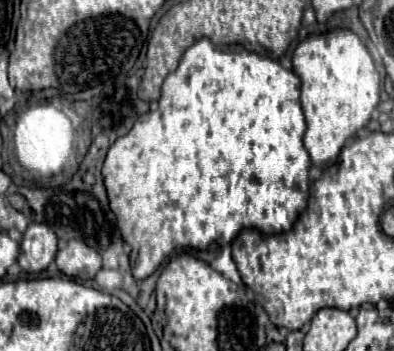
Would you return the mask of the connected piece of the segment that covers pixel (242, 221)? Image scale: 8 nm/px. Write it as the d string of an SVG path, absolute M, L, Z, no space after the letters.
M201 39L201 41L197 41L197 43L193 43L185 53L183 53L183 57L181 57L181 61L179 61L179 67L173 71L173 73L169 73L167 75L167 79L165 79L165 83L163 83L163 93L161 93L161 99L159 99L159 109L155 111L155 113L145 113L145 115L141 115L137 121L135 121L135 125L133 125L133 129L125 135L125 137L119 137L113 145L111 145L111 149L109 149L109 153L107 153L107 159L105 159L105 163L103 163L103 179L105 179L105 187L107 187L107 195L109 195L109 203L111 203L111 211L115 213L115 217L117 217L117 225L119 225L119 231L121 231L121 235L123 235L123 239L131 245L131 273L133 273L133 277L137 277L137 279L145 279L145 277L149 277L163 261L165 261L165 257L167 255L171 255L177 247L187 247L187 249L207 249L213 241L217 241L217 239L221 239L223 243L231 243L235 237L237 237L237 233L241 231L241 229L257 229L257 231L263 231L263 233L283 233L283 231L289 231L291 227L293 227L293 221L301 215L301 211L305 209L305 205L307 205L307 199L309 199L309 167L311 167L311 159L309 159L309 153L305 151L305 147L303 147L303 133L305 133L305 117L303 117L303 111L299 109L299 83L301 83L301 79L297 77L297 73L293 71L293 69L285 69L279 61L275 61L275 59L271 59L271 57L265 57L265 55L259 55L259 53L253 53L253 51L245 51L245 47L243 45L227 45L227 47L216 47L209 39Z

